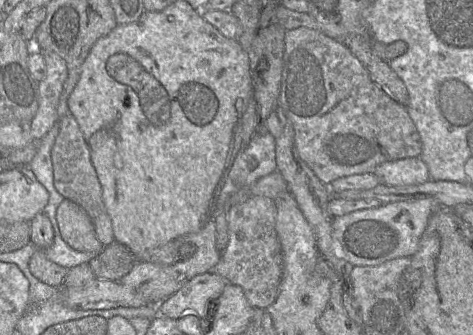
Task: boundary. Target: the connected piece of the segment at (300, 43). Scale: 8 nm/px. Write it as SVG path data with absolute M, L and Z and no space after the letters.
M300 27L286 31L283 71L278 105L282 108L288 121L292 124L294 144L299 157L315 173L324 185L329 186L334 180L355 174L373 173L376 167L387 161L418 157L421 154L422 142L417 128L408 114L407 108L387 95L370 77L368 71L347 46L322 31Z

